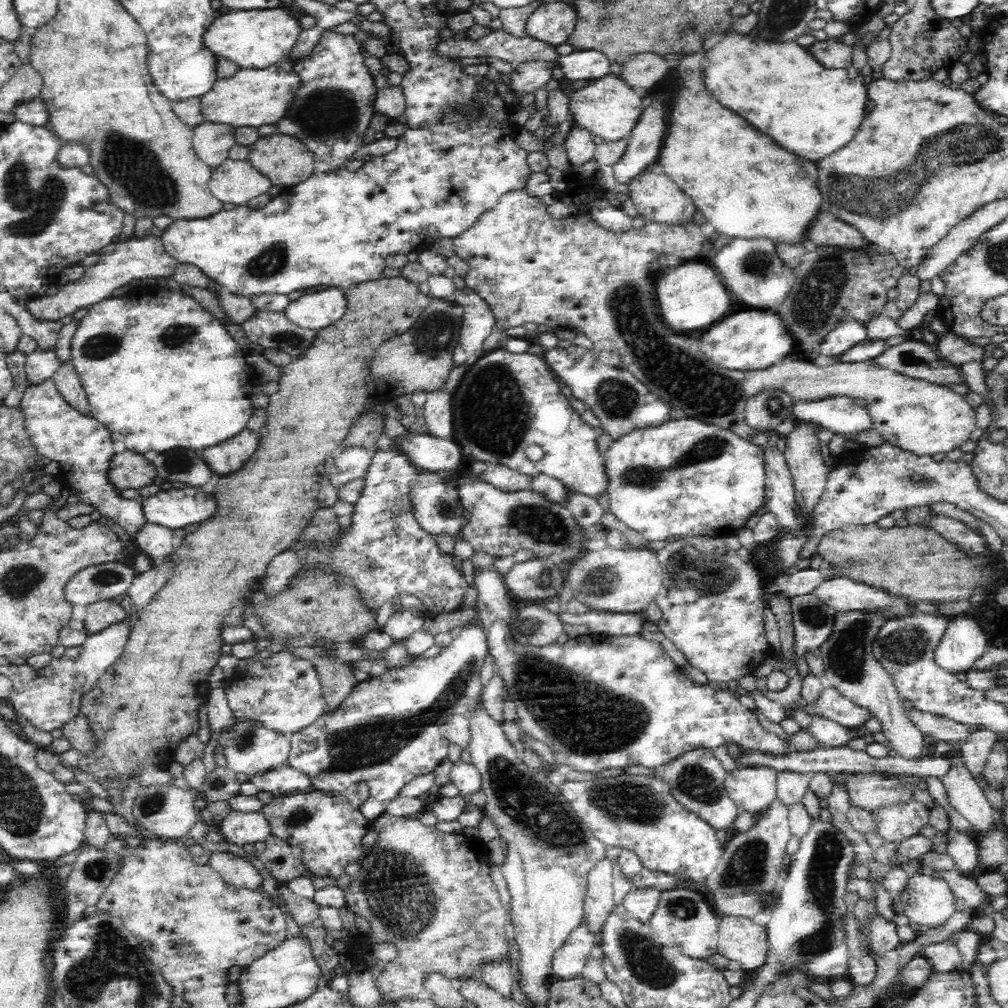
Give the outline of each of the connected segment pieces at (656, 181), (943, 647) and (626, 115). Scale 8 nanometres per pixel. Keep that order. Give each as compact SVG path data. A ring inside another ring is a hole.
M642 172L629 183L628 195L635 204L637 214L644 217L649 223L681 224L692 222L697 211L692 198L689 198L677 184L663 172Z
M973 613L949 616L948 626L935 650L936 662L950 673L967 674L986 652L988 638Z
M612 72L602 78L594 79L588 86L576 89L568 95L568 110L573 124L606 141L629 138L634 124L638 122L644 109L642 93L629 87L624 83L624 79Z

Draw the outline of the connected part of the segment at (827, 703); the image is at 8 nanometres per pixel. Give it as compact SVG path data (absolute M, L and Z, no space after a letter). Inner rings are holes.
M828 686L821 692L817 703L813 707L808 705L804 699L800 699L795 705L785 707L785 713L789 717L792 717L795 711L803 711L808 715L819 714L831 718L840 726L848 728L854 728L854 726L864 728L864 722L875 717L871 710L854 704L845 696L842 696L838 689Z

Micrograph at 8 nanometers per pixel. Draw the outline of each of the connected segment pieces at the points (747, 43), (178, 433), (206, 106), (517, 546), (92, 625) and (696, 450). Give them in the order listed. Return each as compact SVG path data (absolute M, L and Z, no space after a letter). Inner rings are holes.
M732 32L722 38L714 48L701 53L708 59L704 71L707 91L722 106L738 112L758 130L774 138L782 148L809 161L818 161L848 144L866 115L867 86L862 71L854 68L826 68L808 53L807 48L798 46L795 40L774 42L762 40L757 34Z
M157 287L150 294L136 294L132 292L124 297L110 297L88 308L87 313L78 322L77 329L71 339L71 361L80 376L81 383L92 416L98 419L98 423L108 427L112 439L122 442L128 451L138 454L154 452L157 454L171 450L171 448L192 448L199 452L198 448L208 448L216 445L226 436L234 436L240 430L247 428L248 420L252 416L252 384L256 382L256 372L247 362L246 350L240 348L240 344L230 336L228 330L222 326L218 318L214 318L200 302L184 292L177 292L168 287Z
M290 58L264 68L239 68L230 78L217 79L212 88L200 97L200 113L204 121L230 125L233 128L264 126L284 118L294 100L300 77L292 68Z
M468 480L458 486L459 501L470 512L459 538L466 540L475 552L483 552L494 558L510 556L517 550L531 550L532 558L551 557L554 561L571 561L585 546L583 536L568 507L552 503L531 488L504 491L484 482Z
M107 600L86 605L85 631L91 635L126 618L126 610L117 600Z
M684 417L680 420L668 420L656 427L635 429L633 432L614 440L610 444L608 452L603 453L603 458L605 459L605 474L608 478L608 486L606 486L605 492L609 495L609 512L614 514L618 520L622 520L629 529L636 531L650 542L696 536L722 538L732 536L745 527L750 516L762 511L765 504L765 455L762 446L752 444L744 438L739 438L730 429L722 429L696 418Z

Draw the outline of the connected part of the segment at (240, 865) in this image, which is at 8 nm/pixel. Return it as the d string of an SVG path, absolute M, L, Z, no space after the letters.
M212 852L210 860L206 864L211 870L218 874L228 885L236 887L237 890L261 890L263 877L257 868L248 859L230 852Z

